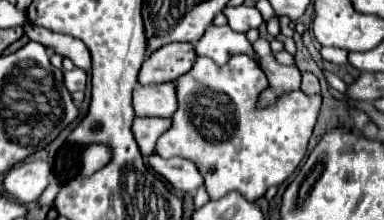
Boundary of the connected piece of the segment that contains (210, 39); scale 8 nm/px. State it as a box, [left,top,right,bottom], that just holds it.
[195,24,259,64]

